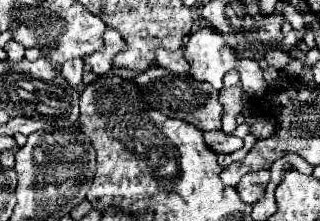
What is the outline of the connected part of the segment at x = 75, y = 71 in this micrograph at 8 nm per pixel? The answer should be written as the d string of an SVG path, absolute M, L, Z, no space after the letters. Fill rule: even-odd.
M73 59L73 61L67 61L63 67L61 67L61 75L67 79L69 85L81 85L83 83L83 61L81 59Z

